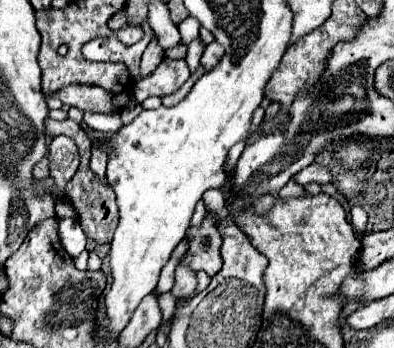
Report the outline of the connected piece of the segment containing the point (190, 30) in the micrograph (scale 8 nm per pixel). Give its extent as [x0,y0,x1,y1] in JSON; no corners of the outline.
[178,16,200,46]

